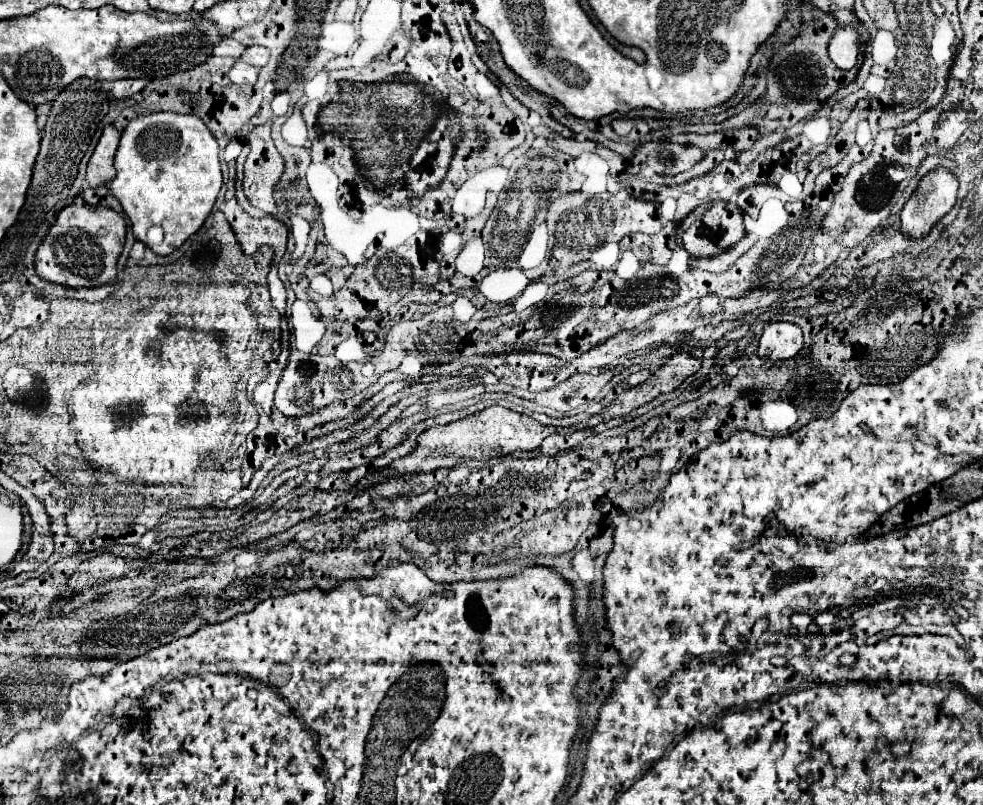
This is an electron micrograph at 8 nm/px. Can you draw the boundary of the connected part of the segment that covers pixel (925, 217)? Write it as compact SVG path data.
M939 166L925 174L901 210L901 230L911 238L925 236L953 208L957 186L957 176L949 168Z

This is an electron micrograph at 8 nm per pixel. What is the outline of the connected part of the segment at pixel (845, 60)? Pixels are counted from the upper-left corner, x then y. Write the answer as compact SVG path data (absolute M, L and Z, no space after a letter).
M837 28L835 36L829 42L829 56L835 62L837 68L849 70L857 64L857 54L859 54L859 34L851 28Z

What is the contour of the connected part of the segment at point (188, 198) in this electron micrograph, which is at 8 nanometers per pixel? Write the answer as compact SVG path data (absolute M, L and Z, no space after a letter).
M153 112L133 118L121 134L115 154L117 176L107 182L131 220L133 234L157 256L167 256L195 234L213 210L221 190L219 148L197 116Z

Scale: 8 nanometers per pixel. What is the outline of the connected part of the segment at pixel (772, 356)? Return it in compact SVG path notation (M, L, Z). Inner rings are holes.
M769 322L757 346L757 354L769 360L789 360L803 348L803 330L793 322Z

